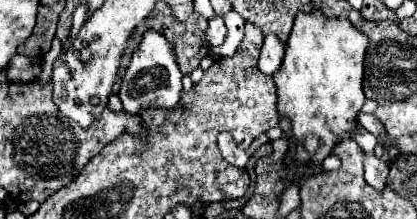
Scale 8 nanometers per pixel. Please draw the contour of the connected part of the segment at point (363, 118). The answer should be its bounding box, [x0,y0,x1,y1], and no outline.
[358,113,386,137]

